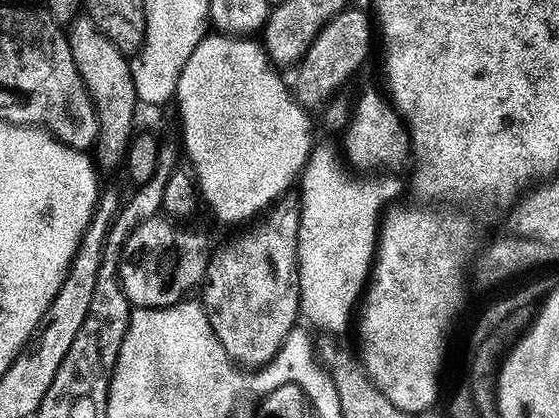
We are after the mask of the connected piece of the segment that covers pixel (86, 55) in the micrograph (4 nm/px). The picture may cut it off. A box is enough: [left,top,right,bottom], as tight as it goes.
[68,16,137,170]

